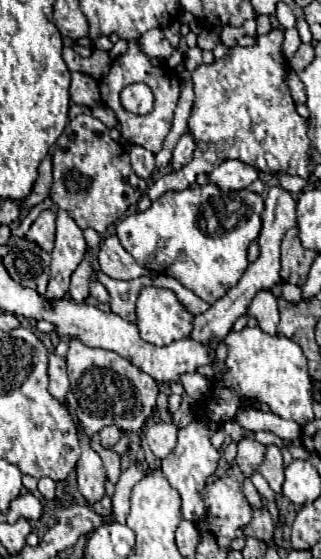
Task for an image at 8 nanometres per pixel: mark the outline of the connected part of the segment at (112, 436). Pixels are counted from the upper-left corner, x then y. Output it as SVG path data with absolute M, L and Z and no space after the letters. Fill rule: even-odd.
M107 426L107 428L103 428L101 432L99 432L99 436L101 436L101 446L103 448L111 448L113 444L117 444L119 442L119 438L121 438L121 430L117 428L117 426Z

